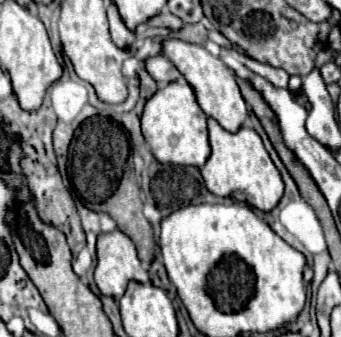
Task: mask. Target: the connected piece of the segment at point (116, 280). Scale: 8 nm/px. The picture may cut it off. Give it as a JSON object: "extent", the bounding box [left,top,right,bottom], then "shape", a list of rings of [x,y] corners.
{"extent":[94,230,150,300],"shape":[[[114,230],[110,234],[100,234],[96,252],[94,283],[102,295],[120,300],[130,280],[150,284],[148,272],[142,268],[140,258],[136,256],[136,248],[124,232]]]}

